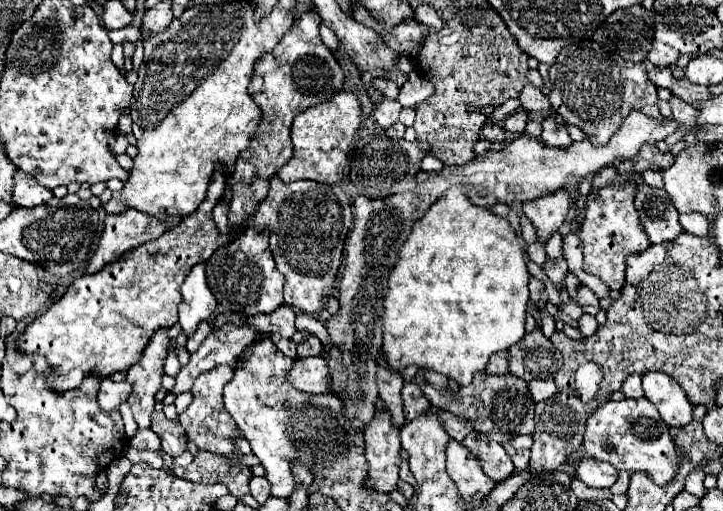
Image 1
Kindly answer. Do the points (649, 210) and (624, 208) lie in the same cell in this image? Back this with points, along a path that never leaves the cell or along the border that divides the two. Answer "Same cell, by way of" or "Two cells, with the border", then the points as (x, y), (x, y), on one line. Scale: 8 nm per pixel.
Two cells, with the border (638, 185), (635, 206), (637, 214), (640, 216), (641, 226), (644, 226), (651, 244)

